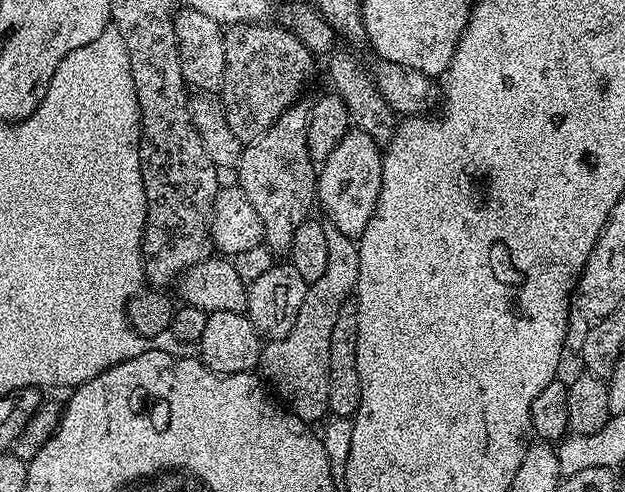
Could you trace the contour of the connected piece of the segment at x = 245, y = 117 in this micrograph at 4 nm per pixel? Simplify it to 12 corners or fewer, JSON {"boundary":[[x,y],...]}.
{"boundary":[[285,26],[225,32],[228,126],[254,143],[292,104],[316,55]]}

